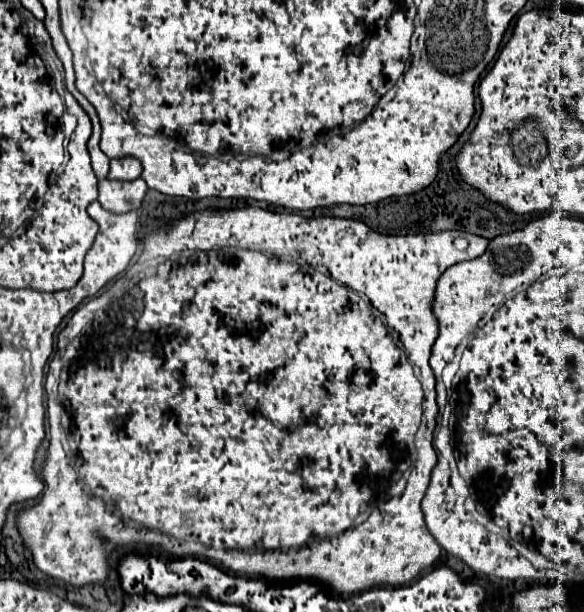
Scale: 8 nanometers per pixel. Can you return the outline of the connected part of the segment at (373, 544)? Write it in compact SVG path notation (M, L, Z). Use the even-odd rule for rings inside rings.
M261 208L203 210L183 220L177 220L161 230L151 232L145 238L145 250L139 262L121 278L117 278L103 294L99 294L97 298L81 306L71 316L71 322L67 324L67 328L61 332L61 336L65 336L65 342L71 342L71 344L67 344L63 354L65 364L59 378L57 400L51 400L47 406L49 424L51 424L49 458L43 468L43 480L47 488L39 504L19 512L19 532L23 536L25 546L31 550L39 570L53 578L65 580L67 584L73 584L73 586L103 582L109 572L111 556L117 550L123 550L129 544L142 544L147 548L159 546L161 534L158 532L163 532L167 536L177 538L175 548L163 546L163 550L167 550L169 554L213 558L225 568L229 566L231 572L239 572L243 576L263 576L269 580L317 580L319 584L329 586L329 590L333 590L339 596L353 596L375 586L403 586L413 582L421 572L425 572L433 562L437 562L441 554L441 546L425 528L421 510L421 500L429 486L431 470L437 464L437 452L433 450L431 434L435 428L438 406L436 379L429 366L429 354L439 328L437 328L433 310L429 308L429 302L433 300L437 278L449 266L481 256L487 244L489 240L485 238L477 238L473 234L465 234L457 230L439 232L439 234L383 236L367 228L363 222L355 222L355 220L299 218L289 214L267 212ZM305 228L309 228L309 252L303 256L297 256L295 254L297 250L289 250L289 248L305 248ZM413 440L415 440L417 451L415 464L411 466L411 472L407 474L403 484L397 484L395 480L391 482L391 490L389 490L391 472L395 474L395 470L399 470L399 462L405 462L407 454L411 454L409 448L413 448Z

